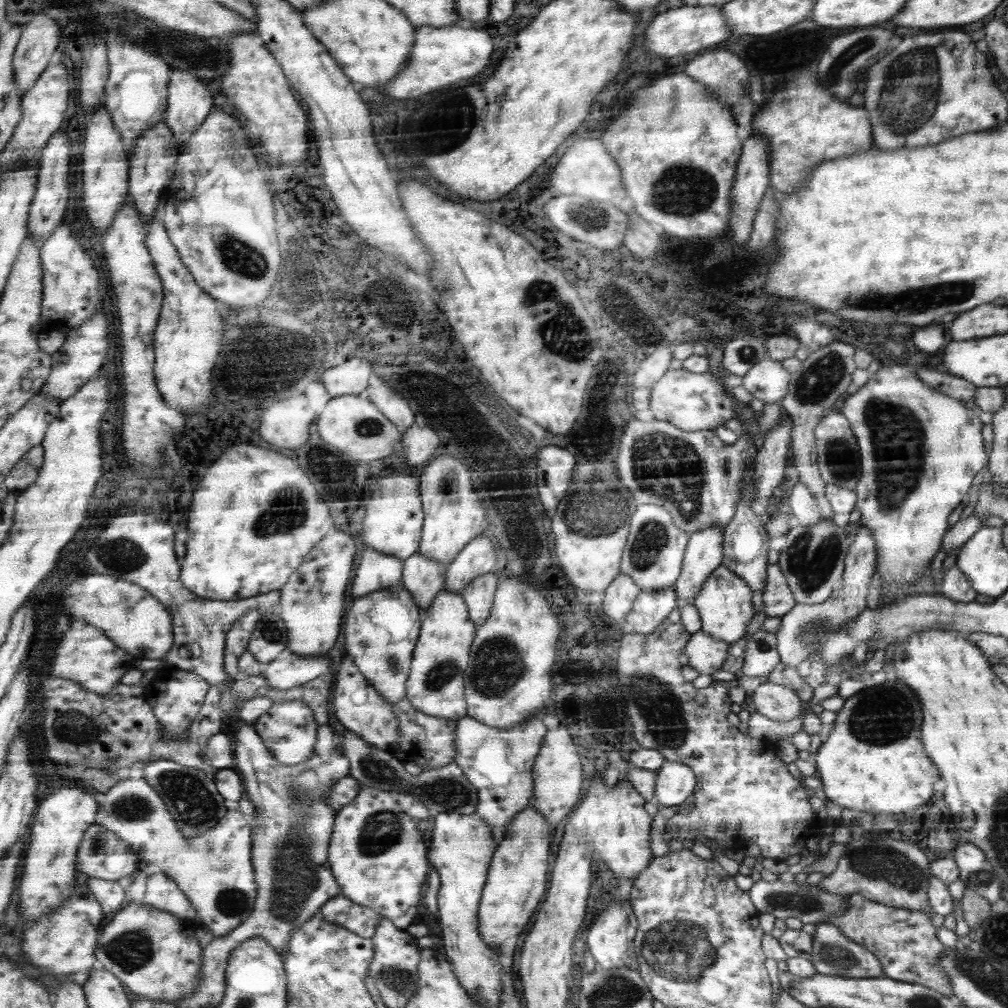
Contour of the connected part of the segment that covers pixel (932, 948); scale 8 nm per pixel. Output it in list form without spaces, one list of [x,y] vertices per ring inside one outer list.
[[[860,893],[846,895],[846,902],[848,907],[844,913],[828,915],[817,924],[830,922],[838,926],[838,930],[842,930],[846,938],[866,947],[882,963],[882,972],[888,978],[918,983],[942,994],[953,995],[953,983],[938,963],[944,954],[944,946],[936,938],[937,926],[933,924],[933,914],[874,902]]]

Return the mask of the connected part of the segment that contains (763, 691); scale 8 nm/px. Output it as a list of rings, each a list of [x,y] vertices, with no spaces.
[[[763,681],[749,696],[754,703],[754,711],[770,720],[788,721],[800,716],[804,702],[794,692],[794,688],[781,683]]]

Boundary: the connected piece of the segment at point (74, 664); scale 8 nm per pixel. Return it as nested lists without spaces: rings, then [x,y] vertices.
[[[86,626],[82,630],[72,630],[64,638],[64,642],[58,648],[58,656],[54,662],[54,676],[66,676],[90,691],[102,693],[114,692],[118,683],[132,669],[136,669],[136,656],[129,650],[118,646],[118,643],[110,638],[110,635],[104,629],[94,626]]]

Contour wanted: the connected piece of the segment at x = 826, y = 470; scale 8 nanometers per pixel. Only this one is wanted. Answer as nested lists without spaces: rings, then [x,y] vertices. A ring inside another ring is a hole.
[[[832,410],[814,427],[814,436],[816,438],[817,464],[823,482],[855,491],[856,482],[858,482],[862,470],[860,470],[858,446],[856,446],[852,423],[842,413]]]

